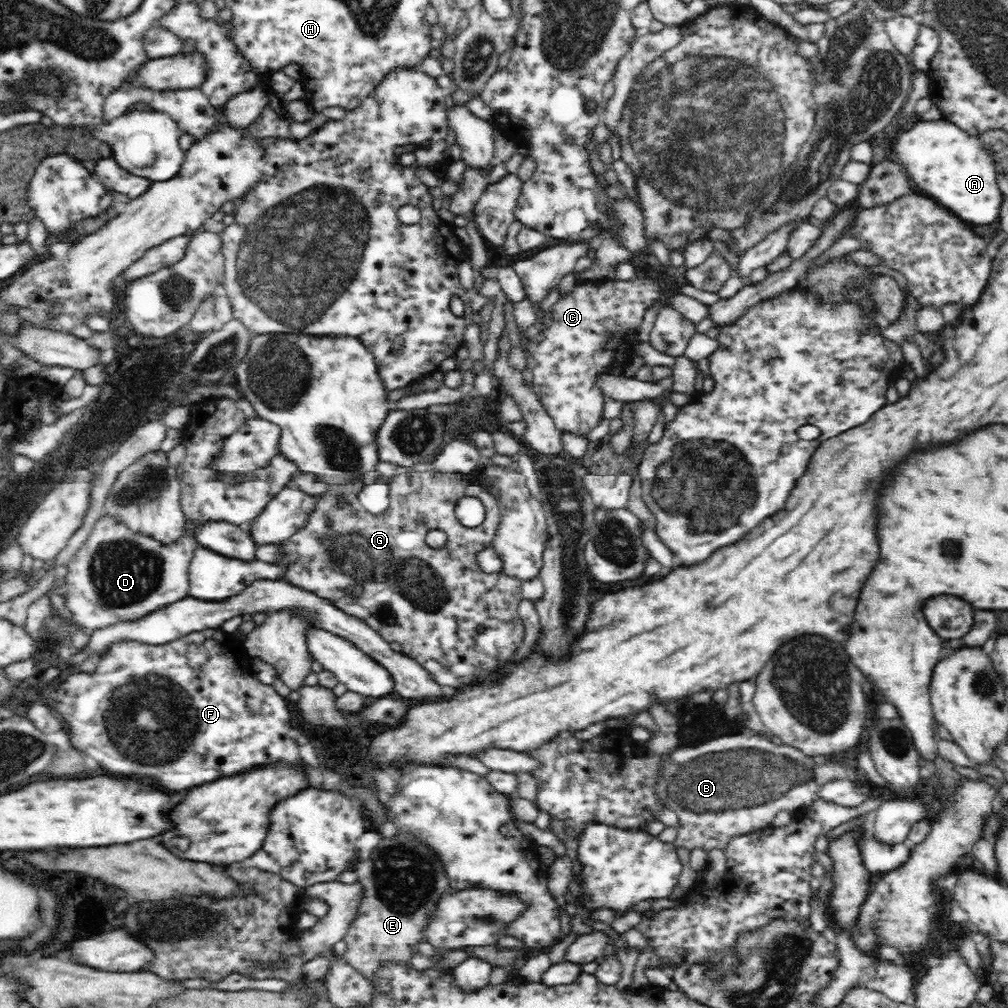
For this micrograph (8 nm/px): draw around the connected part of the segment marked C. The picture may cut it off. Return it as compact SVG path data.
M637 277L634 280L626 281L608 278L604 281L594 282L588 280L578 281L577 284L572 288L572 291L564 293L563 295L561 294L558 301L555 304L552 304L549 310L552 324L550 324L546 330L535 336L531 340L530 344L526 344L525 355L528 359L527 368L530 369L532 378L534 379L534 393L536 393L538 401L540 401L540 405L544 407L544 410L546 410L548 416L552 418L556 428L560 432L568 431L579 435L582 434L583 436L588 436L590 432L592 432L592 430L594 430L594 428L596 428L596 426L604 420L604 418L602 418L602 408L608 397L604 393L604 390L599 386L599 381L603 378L602 376L604 376L604 374L612 374L612 372L615 372L615 374L623 375L625 365L630 364L635 356L634 351L631 350L633 346L633 340L631 337L638 334L639 330L641 329L644 316L646 316L646 311L659 298L658 285L656 285L656 281L653 281L652 279L641 279Z

